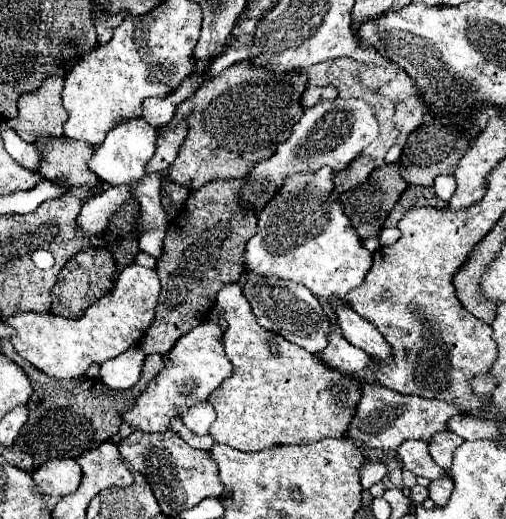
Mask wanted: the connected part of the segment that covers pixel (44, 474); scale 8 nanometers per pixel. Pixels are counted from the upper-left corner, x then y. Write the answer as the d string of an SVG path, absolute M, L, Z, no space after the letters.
M51 459L49 463L43 463L39 471L33 471L31 477L41 495L63 497L79 487L81 467L75 459Z

